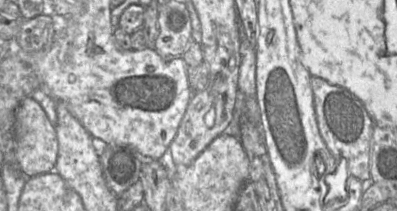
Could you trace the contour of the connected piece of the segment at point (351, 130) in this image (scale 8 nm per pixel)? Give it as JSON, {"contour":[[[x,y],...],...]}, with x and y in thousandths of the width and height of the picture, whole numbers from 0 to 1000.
{"contour":[[[783,360],[783,412],[804,630],[826,711],[851,758],[872,758],[877,815],[912,863],[932,853],[932,668],[942,573],[912,483],[877,427]]]}

